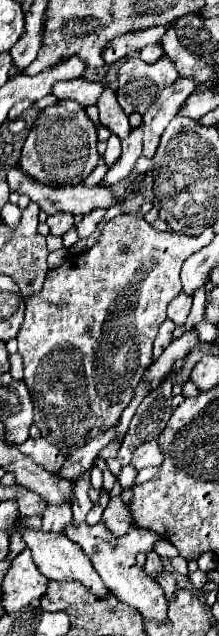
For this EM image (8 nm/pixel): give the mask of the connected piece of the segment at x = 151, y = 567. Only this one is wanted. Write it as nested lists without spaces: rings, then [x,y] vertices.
[[[151,551],[149,555],[147,555],[147,563],[145,563],[145,571],[149,573],[149,577],[153,579],[155,577],[155,573],[161,569],[163,565],[161,565],[161,557],[155,553],[155,551]]]

